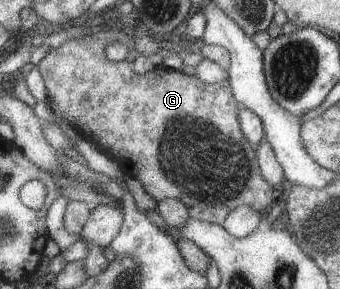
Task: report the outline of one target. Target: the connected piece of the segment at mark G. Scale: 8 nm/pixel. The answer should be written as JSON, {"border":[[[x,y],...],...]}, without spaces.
{"border":[[[104,30],[90,33],[81,39],[65,42],[60,48],[50,48],[37,64],[45,82],[47,94],[56,104],[56,116],[76,128],[94,142],[98,149],[119,164],[127,177],[138,178],[144,190],[155,200],[176,199],[183,202],[193,219],[224,224],[230,211],[242,205],[264,210],[272,204],[272,185],[260,178],[257,151],[245,136],[238,118],[240,106],[234,98],[228,79],[221,83],[206,84],[196,76],[189,76],[164,66],[140,74],[133,70],[128,60],[115,63],[109,60],[104,48],[112,40],[130,48],[132,36],[122,30]]]}

